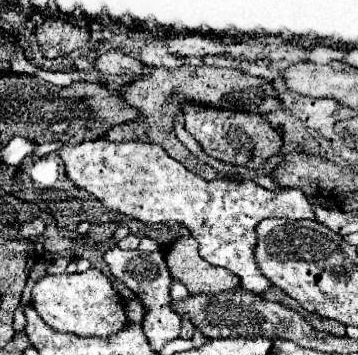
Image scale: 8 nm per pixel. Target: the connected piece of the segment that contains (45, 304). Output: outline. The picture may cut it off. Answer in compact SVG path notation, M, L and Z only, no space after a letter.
M89 268L83 274L59 274L59 276L45 276L33 286L33 308L43 318L47 326L57 332L71 332L77 336L101 336L107 338L127 326L125 304L121 296L113 290L109 278Z

